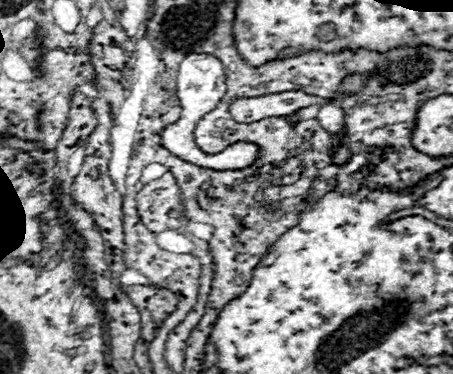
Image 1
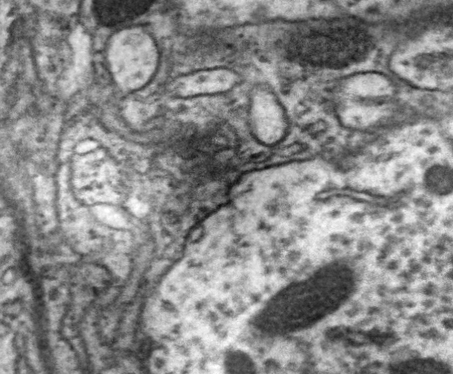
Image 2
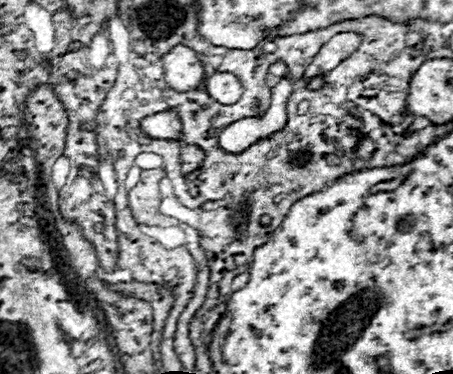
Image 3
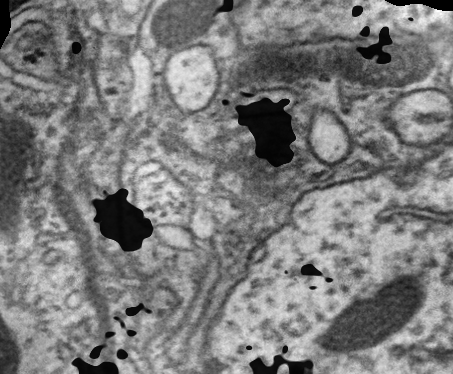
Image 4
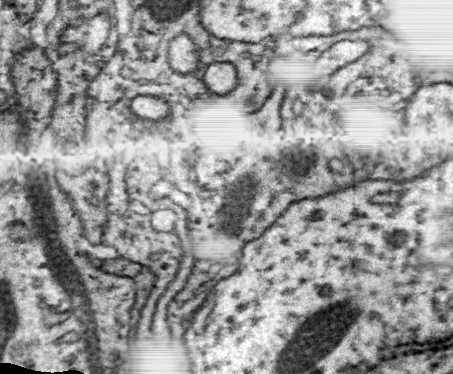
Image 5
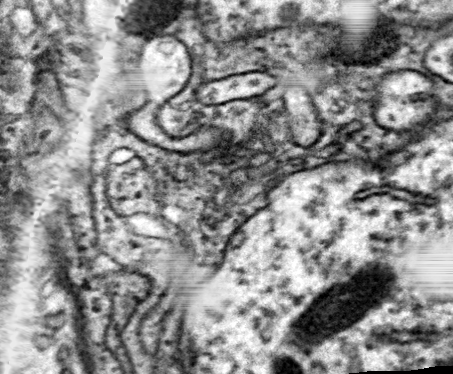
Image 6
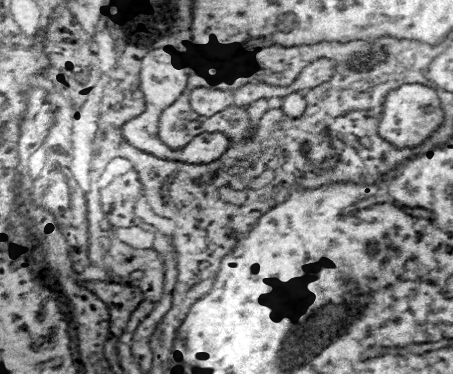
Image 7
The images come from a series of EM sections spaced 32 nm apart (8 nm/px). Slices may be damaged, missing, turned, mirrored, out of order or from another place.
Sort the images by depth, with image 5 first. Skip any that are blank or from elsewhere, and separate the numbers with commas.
5, 3, 7, 1, 6, 2, 4

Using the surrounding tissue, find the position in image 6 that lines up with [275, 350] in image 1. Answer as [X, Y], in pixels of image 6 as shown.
[247, 332]

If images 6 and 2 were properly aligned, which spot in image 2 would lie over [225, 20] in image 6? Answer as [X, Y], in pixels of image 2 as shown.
[194, 15]

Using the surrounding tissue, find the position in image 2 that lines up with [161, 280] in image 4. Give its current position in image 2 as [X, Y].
[98, 258]

